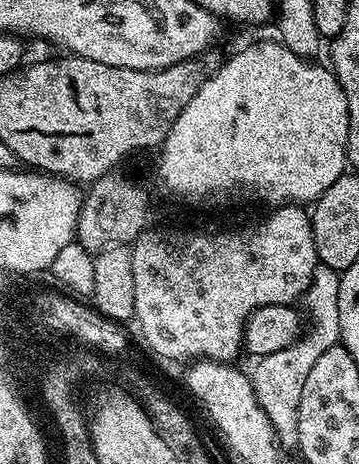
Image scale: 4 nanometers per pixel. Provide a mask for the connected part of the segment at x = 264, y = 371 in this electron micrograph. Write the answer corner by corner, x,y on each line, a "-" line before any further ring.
315,335
307,341
307,347
301,351
295,344
281,351
273,351
269,355
258,358
254,362
255,370
250,370
251,386
257,395
257,403
269,415
269,423
275,429
280,446
298,446
297,439
297,407
301,407
301,391
305,387
305,378
313,368
313,363
324,351
329,351
328,345
319,341

